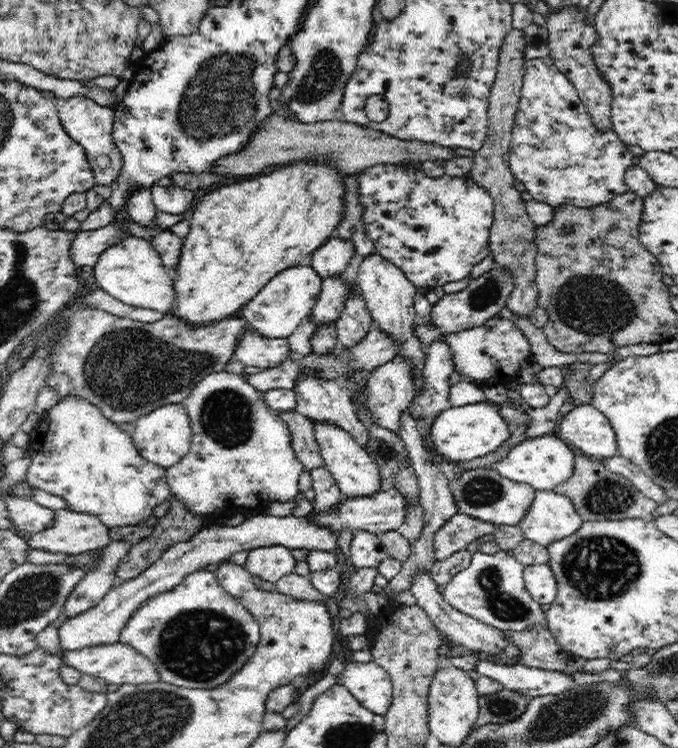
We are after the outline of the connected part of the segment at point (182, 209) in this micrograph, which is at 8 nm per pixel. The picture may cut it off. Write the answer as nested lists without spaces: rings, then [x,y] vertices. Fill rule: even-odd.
[[[154,185],[150,188],[153,204],[163,213],[182,215],[192,207],[194,194],[186,188]]]

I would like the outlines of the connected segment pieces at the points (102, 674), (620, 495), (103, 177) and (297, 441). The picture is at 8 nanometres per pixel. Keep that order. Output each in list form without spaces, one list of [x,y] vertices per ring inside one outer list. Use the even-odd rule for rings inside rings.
[[[121,644],[94,645],[91,648],[74,649],[63,651],[60,656],[60,663],[75,668],[82,675],[88,674],[101,680],[107,685],[116,684],[147,684],[161,681],[159,673],[146,656],[142,656],[134,648]]]
[[[577,456],[572,476],[556,485],[553,491],[567,496],[583,521],[624,520],[628,518],[650,521],[656,501],[644,496],[625,476],[608,470],[602,463],[588,456]]]
[[[80,95],[67,99],[58,98],[56,103],[59,109],[59,119],[67,136],[84,148],[85,157],[89,161],[96,184],[109,186],[118,178],[123,166],[121,152],[112,137],[114,109],[100,106],[94,100]]]
[[[297,411],[279,412],[279,416],[288,425],[290,437],[292,437],[292,448],[304,468],[324,467],[324,459],[321,458],[319,444],[315,437],[313,420]]]

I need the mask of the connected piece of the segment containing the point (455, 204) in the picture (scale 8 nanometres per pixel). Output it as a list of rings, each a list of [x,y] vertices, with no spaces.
[[[378,164],[362,171],[357,183],[358,201],[364,207],[364,230],[374,243],[376,252],[400,268],[420,290],[463,280],[472,273],[476,264],[491,255],[489,236],[494,220],[494,202],[485,188],[474,182],[469,174],[462,178],[448,175],[434,178],[422,170]]]

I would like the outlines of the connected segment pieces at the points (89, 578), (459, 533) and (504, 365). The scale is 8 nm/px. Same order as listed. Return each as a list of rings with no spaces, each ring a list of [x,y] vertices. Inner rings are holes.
[[[111,540],[107,547],[102,548],[103,558],[98,566],[90,570],[66,598],[63,609],[66,619],[98,606],[104,595],[114,586],[116,567],[132,545],[122,540]]]
[[[456,513],[434,535],[433,545],[437,560],[446,560],[455,552],[463,551],[472,540],[492,534],[496,527],[470,515]]]
[[[498,316],[476,328],[444,335],[443,340],[452,351],[455,370],[472,383],[491,381],[492,384],[508,386],[517,379],[520,368],[532,361],[526,335],[513,322]]]

